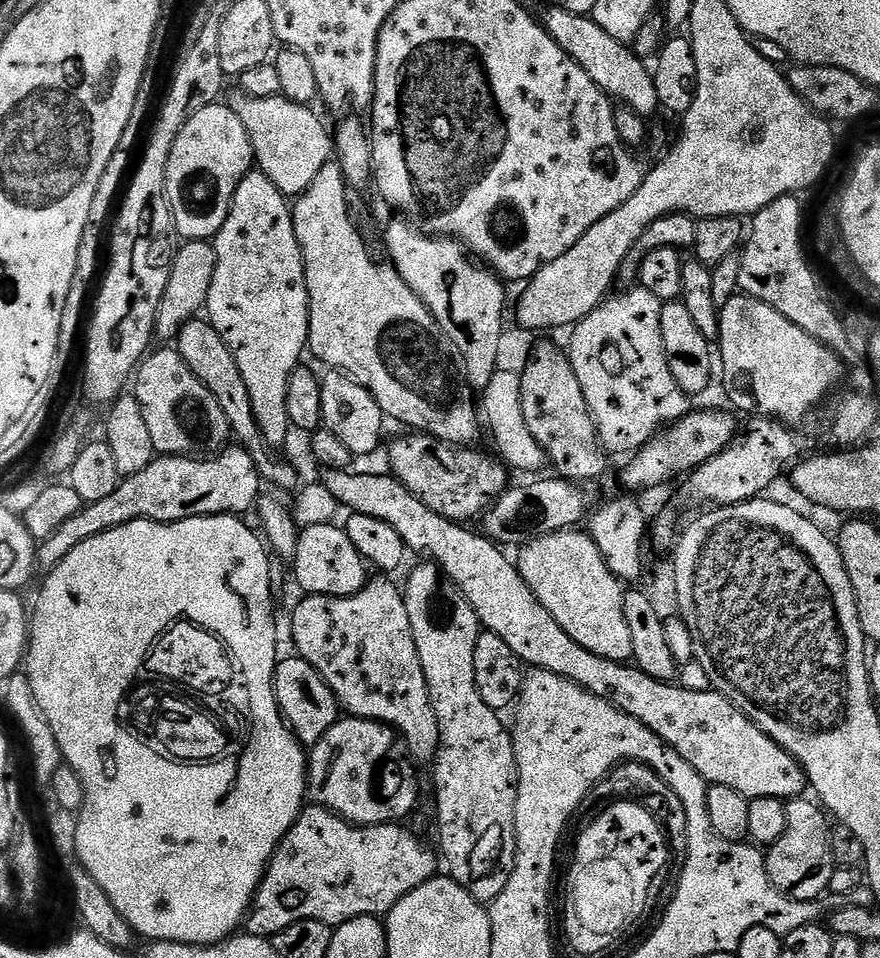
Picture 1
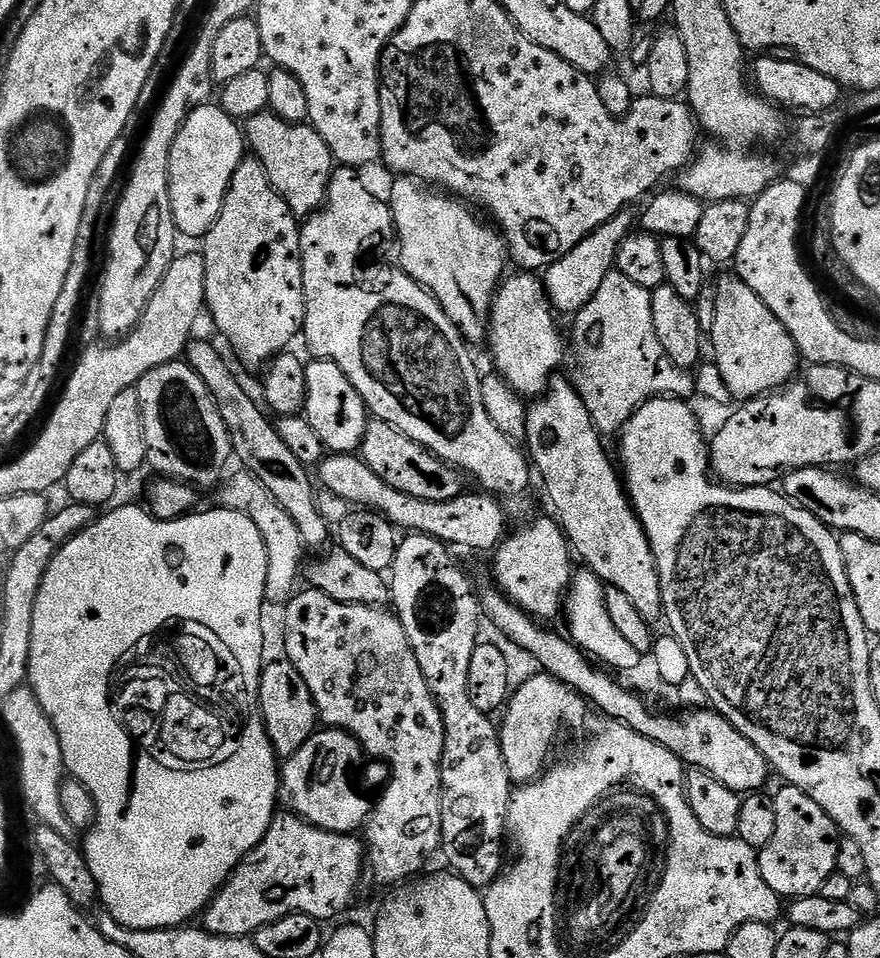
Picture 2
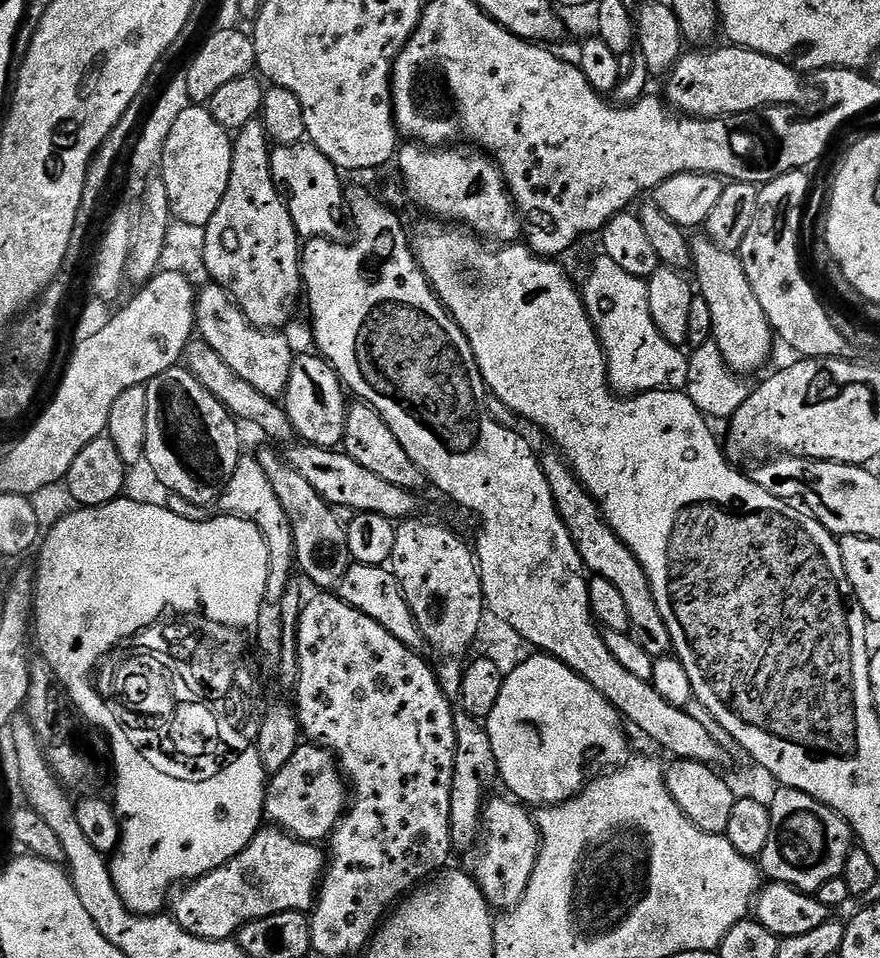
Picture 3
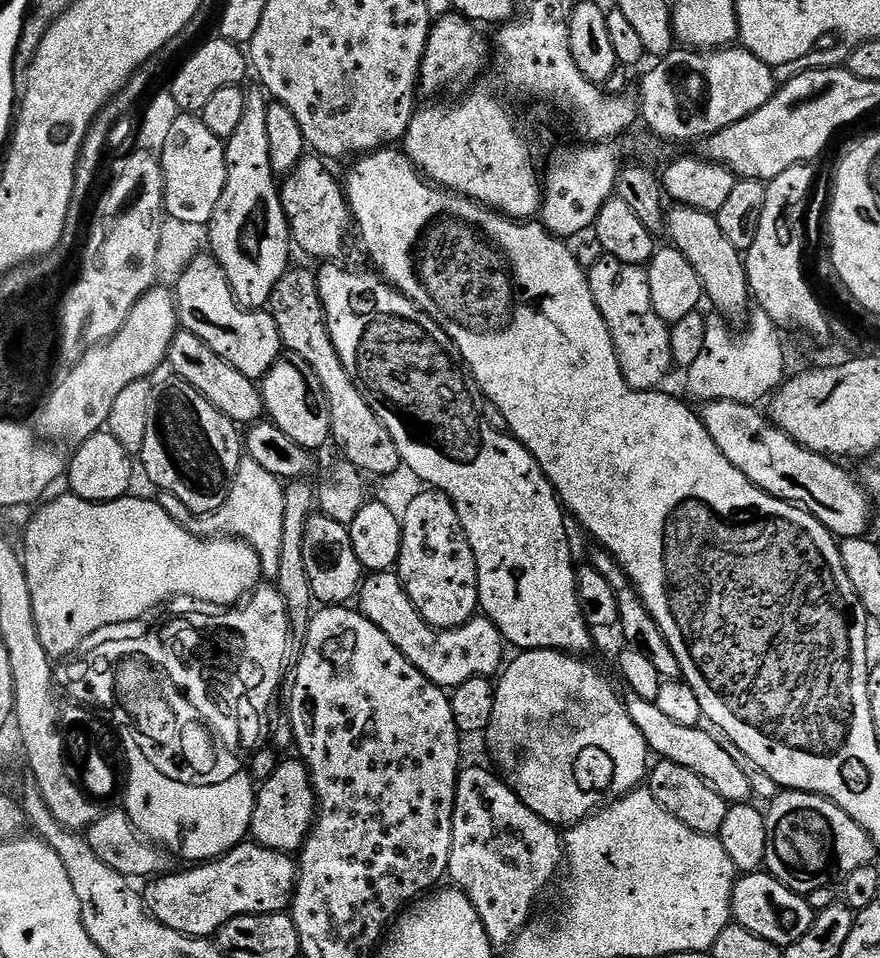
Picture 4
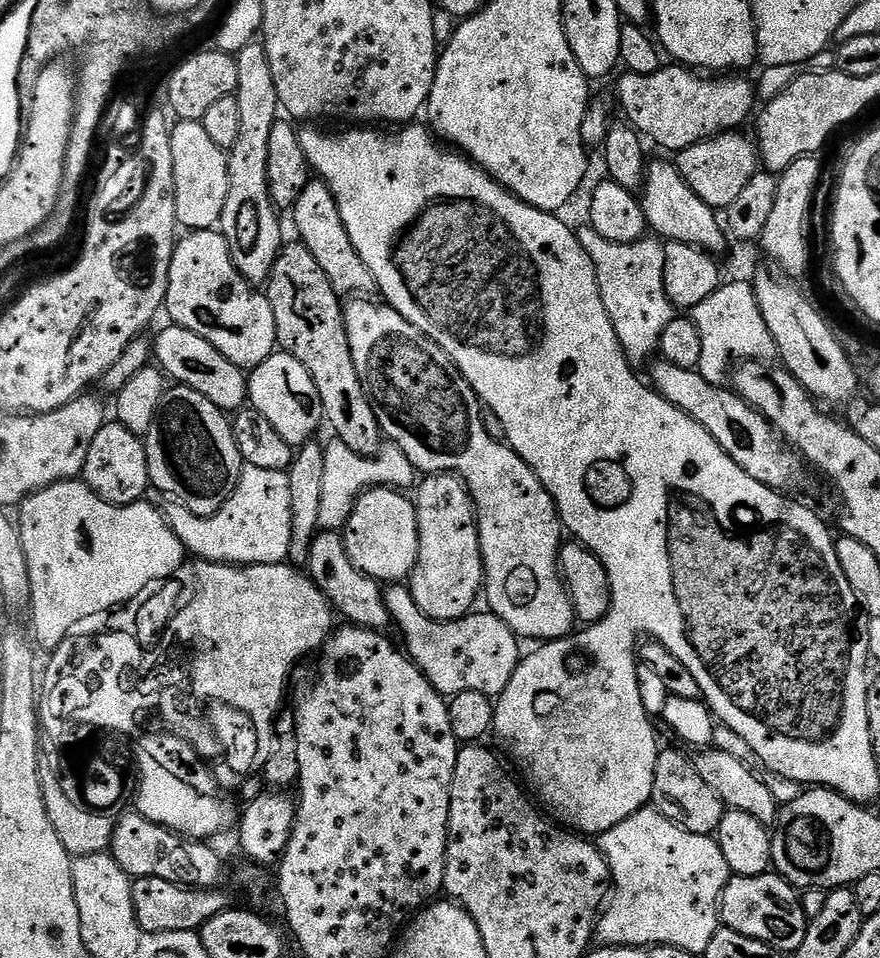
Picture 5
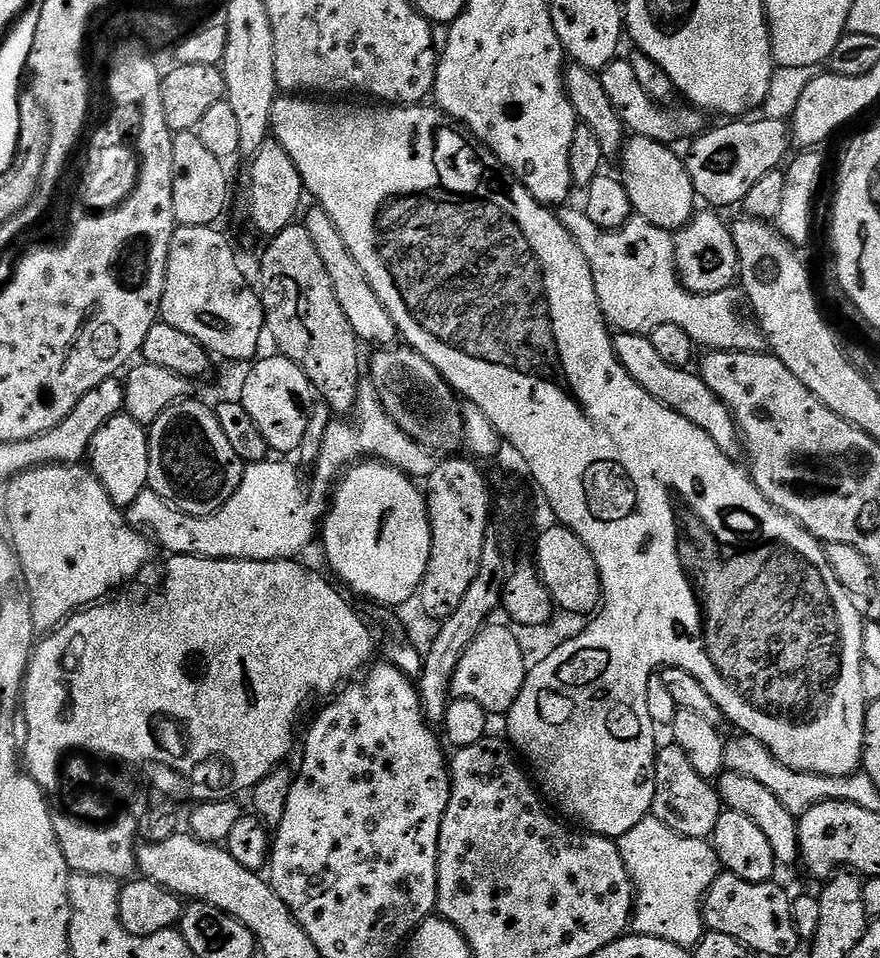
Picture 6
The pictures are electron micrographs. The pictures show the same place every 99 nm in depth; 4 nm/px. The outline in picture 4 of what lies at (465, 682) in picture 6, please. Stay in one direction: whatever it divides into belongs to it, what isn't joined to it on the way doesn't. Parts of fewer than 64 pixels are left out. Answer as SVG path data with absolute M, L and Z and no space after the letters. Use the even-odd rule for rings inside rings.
M385 570L365 575L358 593L358 608L364 613L408 661L425 676L445 690L462 686L475 676L495 677L505 667L506 641L504 635L487 616L480 614L467 620L460 628L435 628L422 618L422 614L410 602L410 594L404 589L395 571Z

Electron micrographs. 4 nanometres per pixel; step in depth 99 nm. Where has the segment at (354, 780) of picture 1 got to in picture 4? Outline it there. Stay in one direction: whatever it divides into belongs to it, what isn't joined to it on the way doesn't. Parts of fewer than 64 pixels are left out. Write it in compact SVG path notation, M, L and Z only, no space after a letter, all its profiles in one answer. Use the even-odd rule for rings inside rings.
M286 759L280 762L274 774L259 785L252 819L251 839L270 850L299 853L300 849L312 833L312 825L316 823L318 809L316 792L312 788L312 775L307 766L299 759Z

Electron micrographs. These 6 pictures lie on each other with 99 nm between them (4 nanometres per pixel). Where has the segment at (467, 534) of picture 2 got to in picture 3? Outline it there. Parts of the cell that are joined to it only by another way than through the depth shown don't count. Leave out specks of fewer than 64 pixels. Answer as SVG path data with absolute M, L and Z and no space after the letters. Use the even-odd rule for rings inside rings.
M296 442L287 449L286 459L294 466L294 470L298 470L298 474L302 474L302 478L306 478L306 482L310 482L310 486L314 486L314 490L318 490L325 502L337 509L349 508L352 514L378 514L393 522L415 517L419 513L416 512L420 508L420 500L416 497L419 495L413 489L385 482L378 478L378 474L366 470L366 466L358 466L354 458L336 448L319 448L313 444Z

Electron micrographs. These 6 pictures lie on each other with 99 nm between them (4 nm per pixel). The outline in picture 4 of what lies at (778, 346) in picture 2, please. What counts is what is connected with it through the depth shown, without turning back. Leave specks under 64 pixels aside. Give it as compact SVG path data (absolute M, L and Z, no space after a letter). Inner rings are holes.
M684 204L669 207L666 212L666 236L672 239L669 240L671 247L682 253L694 270L698 270L707 303L712 303L719 315L732 322L739 316L744 318L749 315L750 293L745 257L726 238L726 234L722 234L722 226L718 226L713 213L694 210Z

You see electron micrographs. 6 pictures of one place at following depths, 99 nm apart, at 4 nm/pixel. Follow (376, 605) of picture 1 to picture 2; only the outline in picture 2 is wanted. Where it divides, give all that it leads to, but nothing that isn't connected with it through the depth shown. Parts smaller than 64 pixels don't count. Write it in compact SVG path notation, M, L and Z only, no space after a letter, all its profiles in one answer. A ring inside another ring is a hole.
M309 587L307 591L297 591L283 609L283 655L305 679L317 706L319 723L348 732L359 740L369 757L377 756L392 767L392 777L368 817L366 868L378 883L400 886L423 873L428 859L442 848L440 763L444 753L444 719L430 694L430 686L426 686L426 678L422 678L422 666L414 658L399 616L380 606L338 602L317 588Z

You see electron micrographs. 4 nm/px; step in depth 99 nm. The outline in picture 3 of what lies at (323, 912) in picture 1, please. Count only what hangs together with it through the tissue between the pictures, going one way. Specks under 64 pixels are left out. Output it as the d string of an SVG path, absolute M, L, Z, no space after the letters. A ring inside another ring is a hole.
M275 826L261 827L256 836L230 862L197 880L185 883L170 904L173 920L190 934L207 940L231 940L250 922L283 912L307 913L315 905L320 881L326 871L326 852L319 843L300 840Z

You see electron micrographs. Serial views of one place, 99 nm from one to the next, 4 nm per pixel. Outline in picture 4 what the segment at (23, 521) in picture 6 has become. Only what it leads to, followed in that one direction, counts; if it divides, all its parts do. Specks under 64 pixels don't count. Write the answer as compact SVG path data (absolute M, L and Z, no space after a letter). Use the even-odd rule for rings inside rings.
M65 494L65 496L58 497L57 500L51 500L41 503L35 509L37 512L33 514L32 521L29 522L28 529L24 532L22 559L26 570L26 582L30 582L30 602L34 602L34 618L38 626L38 638L42 638L42 646L48 644L48 648L52 648L52 652L68 652L68 648L74 647L87 632L92 632L92 628L100 628L103 624L112 624L112 620L128 620L128 616L136 616L136 612L144 612L144 608L148 608L148 604L156 604L156 600L160 600L160 596L168 596L172 592L192 592L195 596L230 602L233 605L241 603L245 597L255 592L261 583L260 559L248 543L235 538L205 538L190 534L190 530L186 530L181 524L174 522L174 518L170 518L170 514L166 514L166 510L162 510L162 506L155 499L139 500L136 494L129 494L121 500L95 504L86 502L77 496Z

